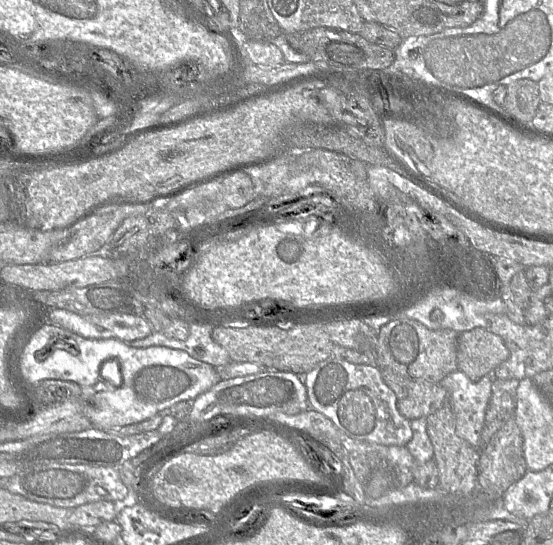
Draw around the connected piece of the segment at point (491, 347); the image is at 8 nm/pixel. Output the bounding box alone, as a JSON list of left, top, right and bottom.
[457,327,509,381]

